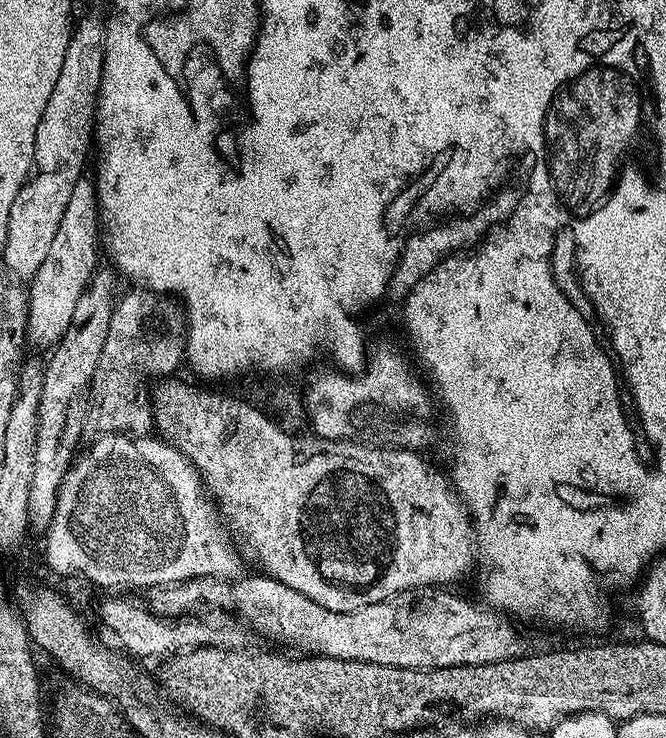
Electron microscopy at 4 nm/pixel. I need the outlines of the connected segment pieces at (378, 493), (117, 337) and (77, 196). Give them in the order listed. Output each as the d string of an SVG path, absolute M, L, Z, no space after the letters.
M328 468L328 472L308 488L308 496L304 496L304 504L300 504L296 536L300 536L300 548L304 548L308 564L312 564L312 572L316 572L328 588L364 596L364 592L372 592L372 588L388 576L388 568L392 568L392 560L396 560L396 548L400 548L400 520L396 520L396 508L392 508L392 500L388 500L388 492L384 492L384 484L380 484L376 476L356 472L356 468Z
M132 290L117 299L110 318L110 330L102 346L102 358L98 358L98 370L94 370L94 378L88 395L87 427L96 434L115 434L118 436L146 436L153 431L152 397L150 383L157 378L168 378L186 356L186 337L188 321L186 313L171 295L147 290Z
M82 178L74 186L70 194L70 202L66 202L66 214L62 214L62 222L58 222L58 231L50 242L50 251L46 254L42 266L27 285L28 294L28 327L26 340L36 348L51 349L66 334L66 326L70 326L70 318L74 318L74 310L78 306L78 298L86 290L86 286L96 273L98 261L96 255L102 252L102 225L100 222L100 206L96 203L96 185L91 179Z

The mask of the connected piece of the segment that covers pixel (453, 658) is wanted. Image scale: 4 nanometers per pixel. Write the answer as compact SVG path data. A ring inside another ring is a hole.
M241 575L228 582L217 582L212 578L202 580L185 580L183 584L166 584L153 588L147 593L147 607L161 618L184 618L191 608L199 606L203 600L213 600L220 608L229 608L241 616L239 619L253 633L265 636L276 644L289 644L292 648L301 648L304 654L319 654L338 658L339 660L357 660L358 662L374 662L378 666L394 666L395 668L449 668L450 666L478 666L515 660L525 655L524 636L516 632L517 625L505 613L483 603L475 604L464 596L455 596L448 592L447 587L433 586L430 588L411 588L402 590L382 602L374 602L370 606L362 606L353 612L335 612L326 610L326 606L318 606L306 594L298 594L298 590L290 590L273 576Z

